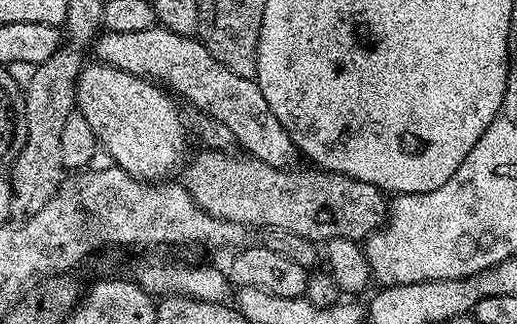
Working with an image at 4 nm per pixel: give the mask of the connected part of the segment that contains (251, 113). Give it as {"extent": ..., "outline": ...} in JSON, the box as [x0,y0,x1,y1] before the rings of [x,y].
{"extent":[96,25,299,168],"outline":[[[160,25],[138,32],[106,30],[96,37],[96,58],[108,67],[140,75],[166,88],[171,87],[187,99],[192,108],[215,117],[215,121],[223,121],[223,125],[227,125],[227,129],[231,129],[237,138],[237,147],[244,154],[272,167],[292,168],[296,164],[293,162],[299,159],[298,149],[291,141],[287,129],[279,125],[279,117],[271,113],[271,105],[267,105],[267,97],[263,97],[259,85],[254,80],[239,77],[231,73],[231,69],[219,65],[219,61],[211,57],[208,46],[199,40],[200,38],[191,35],[171,33],[171,29]]]}

